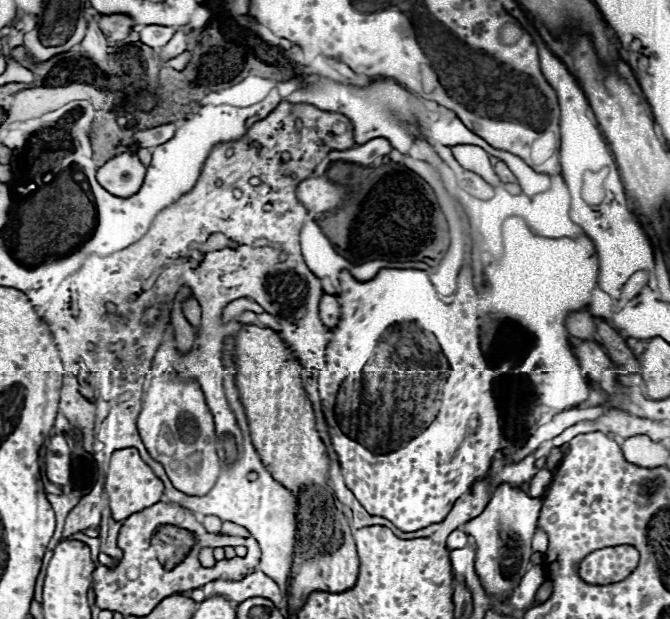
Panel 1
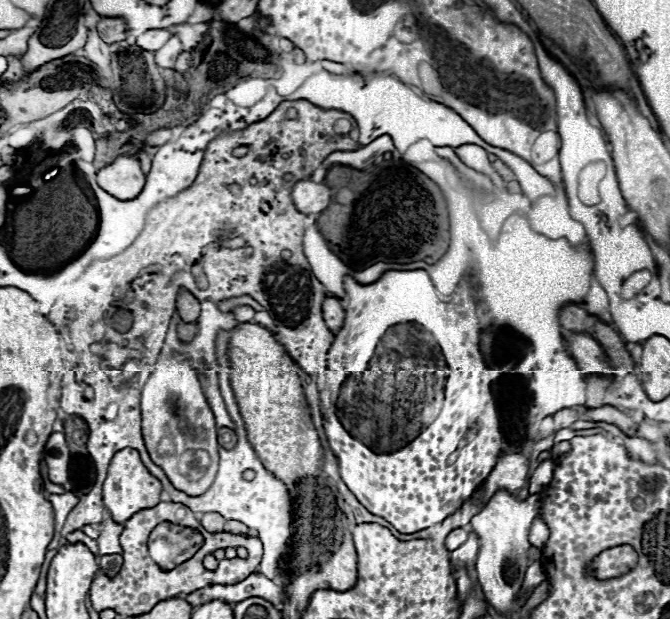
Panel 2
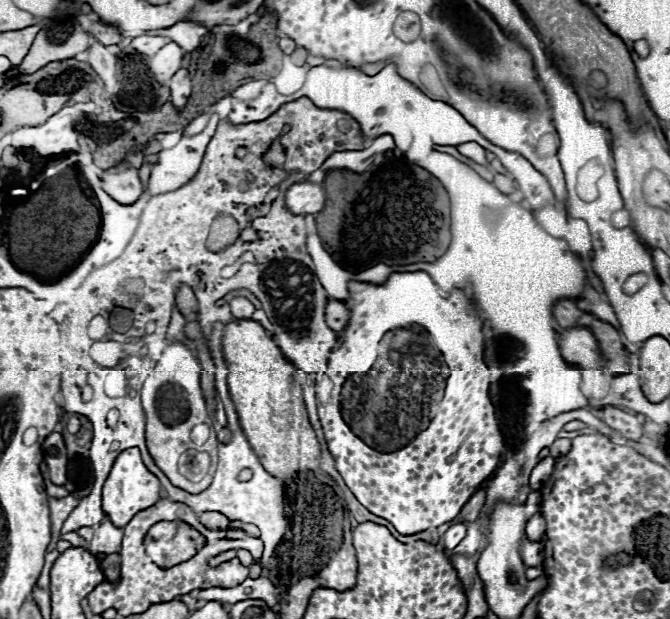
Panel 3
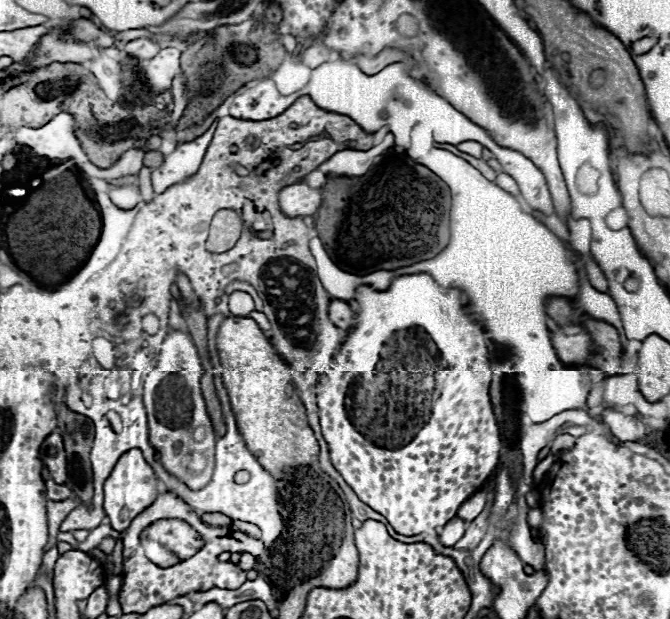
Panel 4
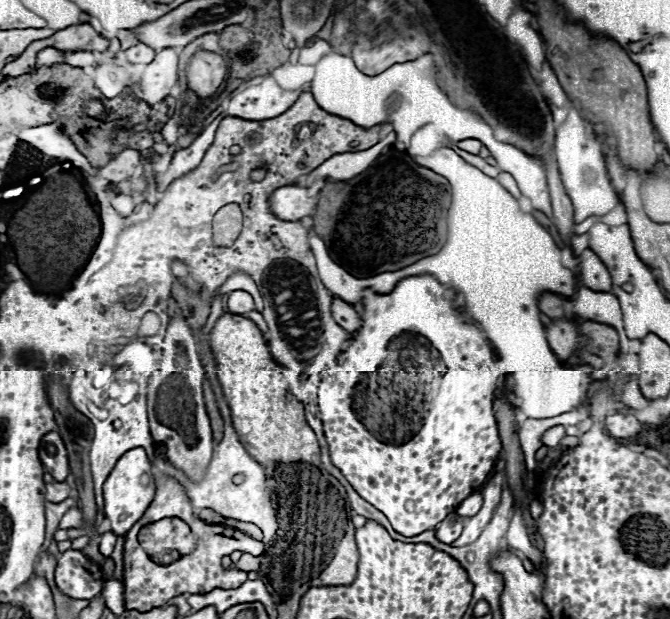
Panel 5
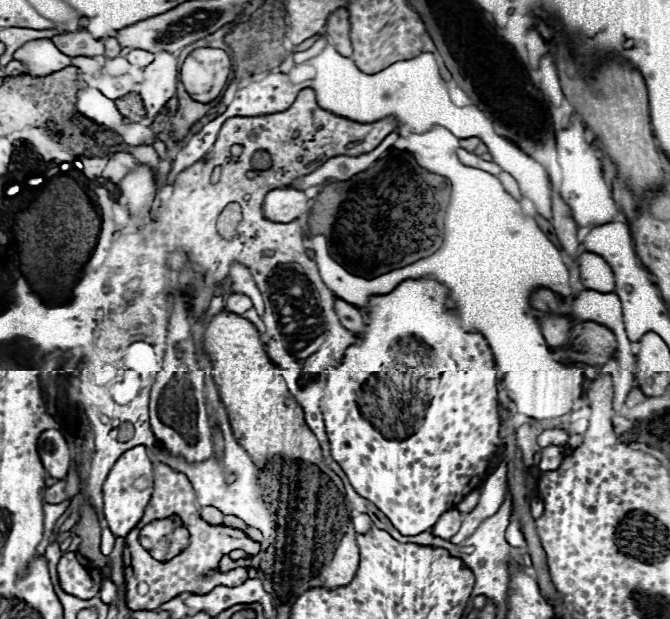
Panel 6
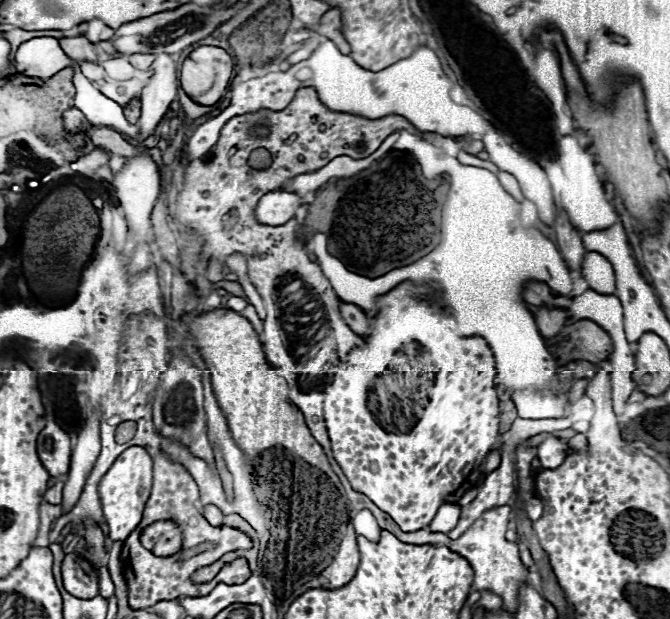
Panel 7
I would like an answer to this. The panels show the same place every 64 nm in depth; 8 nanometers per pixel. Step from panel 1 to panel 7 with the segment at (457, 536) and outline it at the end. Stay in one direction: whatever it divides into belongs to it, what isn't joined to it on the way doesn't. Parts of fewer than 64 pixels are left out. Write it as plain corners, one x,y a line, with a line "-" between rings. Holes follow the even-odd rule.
446,504
438,510
438,514
434,516
434,522
430,522
430,530
434,532
442,532
442,534
448,534
450,530
456,528
458,524
458,518
460,518
460,506
456,504

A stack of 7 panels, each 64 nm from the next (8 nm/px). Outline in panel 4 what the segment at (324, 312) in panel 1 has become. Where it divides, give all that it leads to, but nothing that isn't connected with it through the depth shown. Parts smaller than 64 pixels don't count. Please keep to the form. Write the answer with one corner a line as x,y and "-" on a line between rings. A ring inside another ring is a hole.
332,300
328,308
328,316
330,316
330,322
340,330
350,330
354,326
354,312
344,300

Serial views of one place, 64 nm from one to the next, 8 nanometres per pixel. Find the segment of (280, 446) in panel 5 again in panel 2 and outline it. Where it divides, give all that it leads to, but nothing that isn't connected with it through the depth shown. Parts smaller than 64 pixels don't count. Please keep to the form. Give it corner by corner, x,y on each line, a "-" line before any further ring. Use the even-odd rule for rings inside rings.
244,322
232,330
228,356
230,356
230,382
232,382
234,396
238,400
250,444
254,446
258,458
262,458
262,464
266,466
266,470
270,470
286,486
296,486
296,482
306,476
322,476
324,450
322,450
318,432
312,424
312,418
310,418
310,408
304,398
302,380
296,372
298,366
288,356
284,346
278,344
274,340
274,334
266,330
264,326

